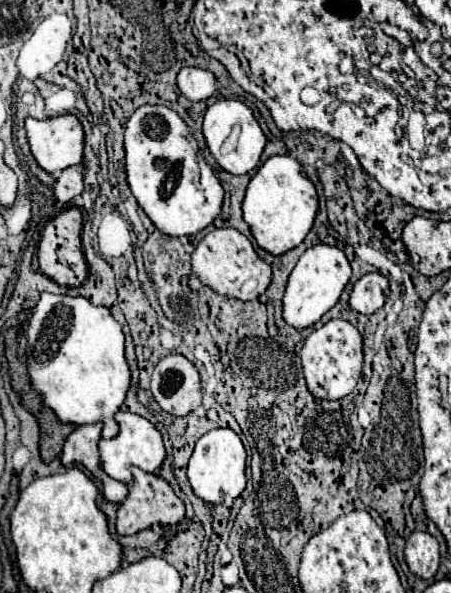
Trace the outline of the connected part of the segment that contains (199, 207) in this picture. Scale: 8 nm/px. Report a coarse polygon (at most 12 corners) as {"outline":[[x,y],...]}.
{"outline":[[141,106],[127,184],[155,228],[197,234],[223,188],[187,124]]}

